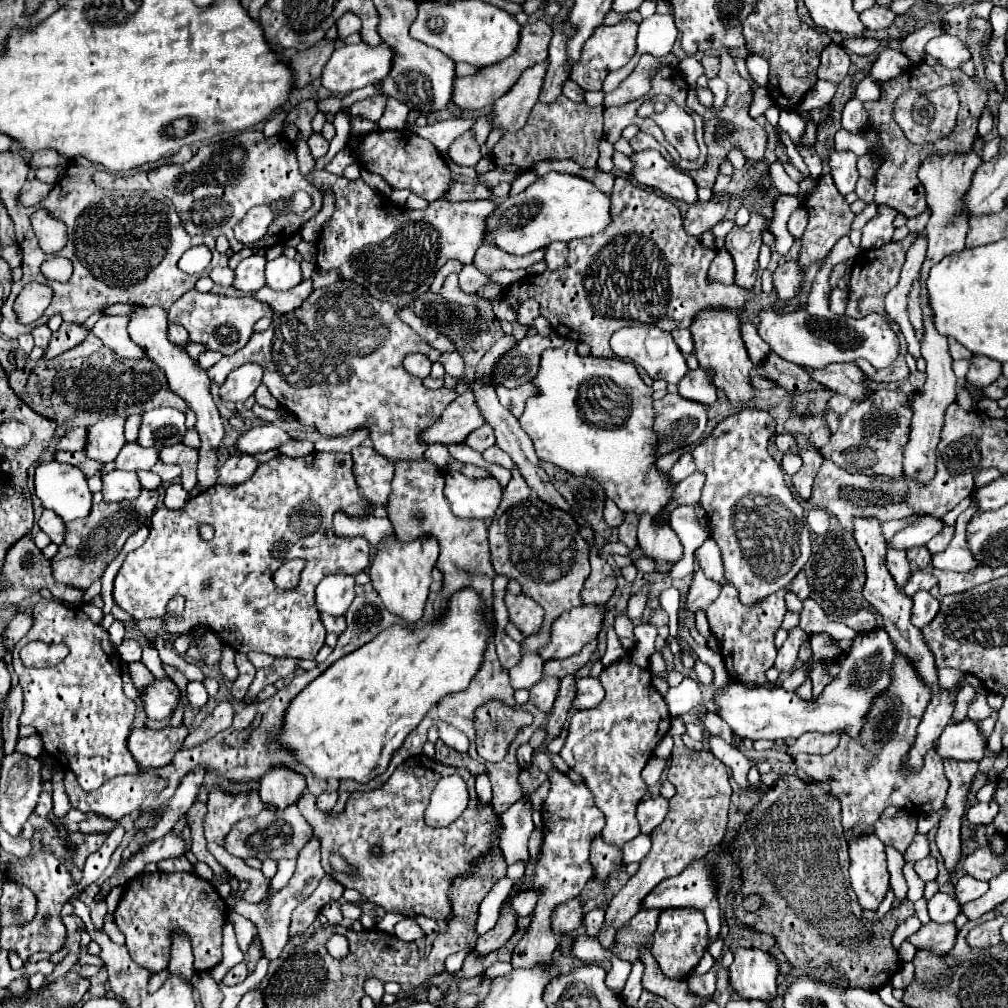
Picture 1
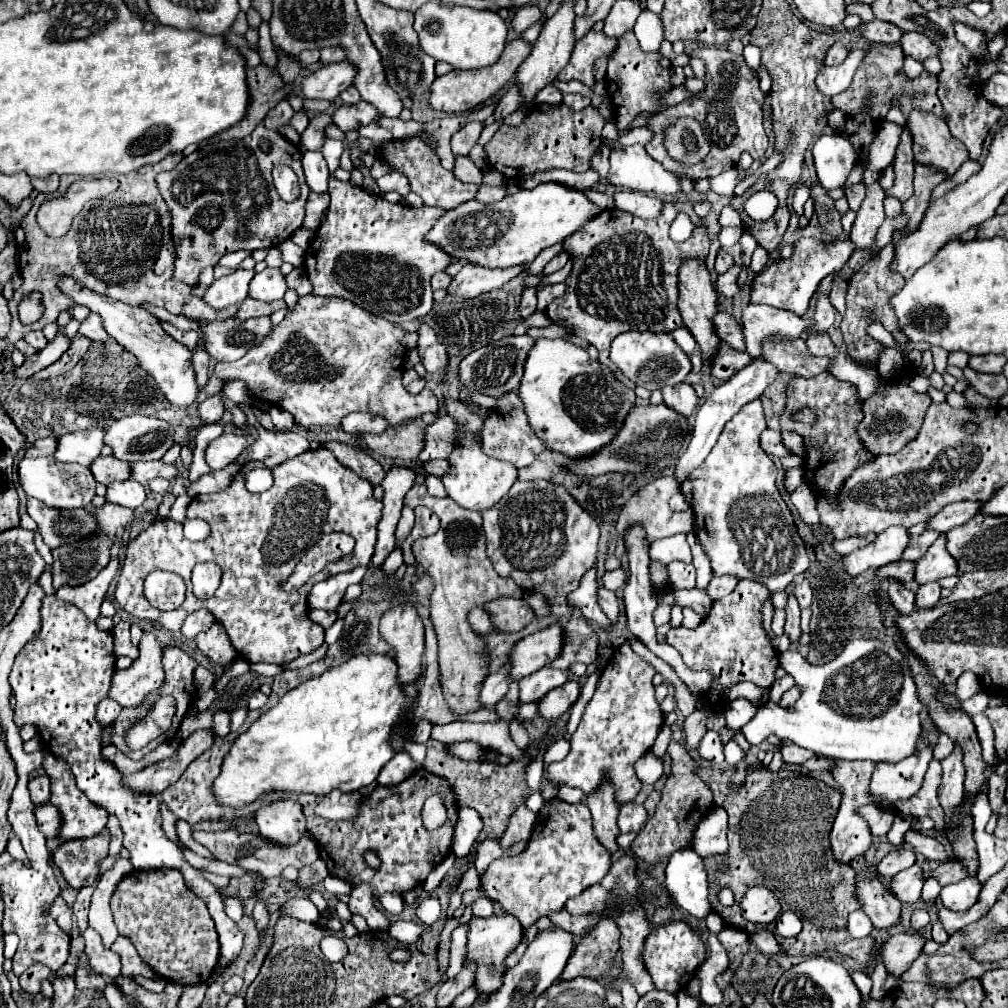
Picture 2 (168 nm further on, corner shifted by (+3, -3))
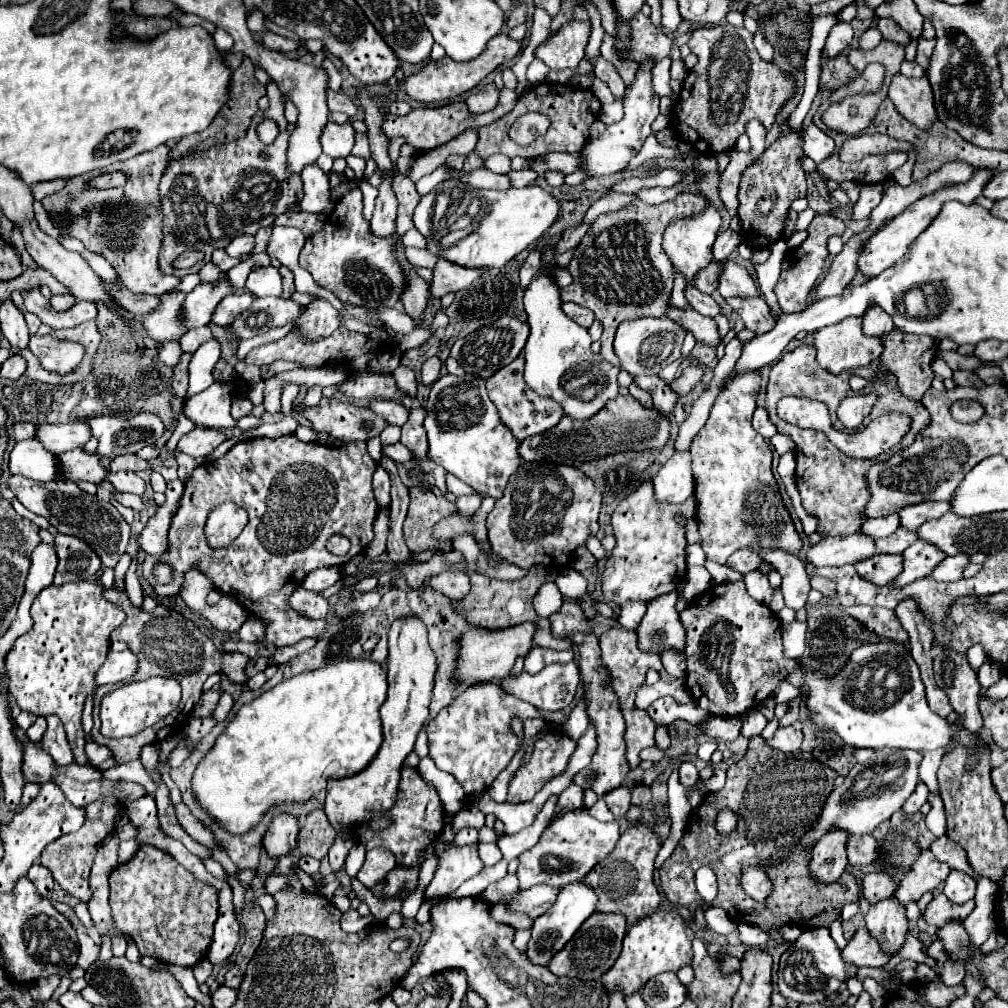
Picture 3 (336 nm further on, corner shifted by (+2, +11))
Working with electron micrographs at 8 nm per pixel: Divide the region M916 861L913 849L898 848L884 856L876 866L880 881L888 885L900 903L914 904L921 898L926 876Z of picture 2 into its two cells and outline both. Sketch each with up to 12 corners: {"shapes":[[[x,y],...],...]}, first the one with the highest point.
{"shapes":[[[911,848],[892,850],[876,866],[888,885],[916,861]],[[917,863],[895,874],[888,888],[900,903],[921,898],[925,878]]]}

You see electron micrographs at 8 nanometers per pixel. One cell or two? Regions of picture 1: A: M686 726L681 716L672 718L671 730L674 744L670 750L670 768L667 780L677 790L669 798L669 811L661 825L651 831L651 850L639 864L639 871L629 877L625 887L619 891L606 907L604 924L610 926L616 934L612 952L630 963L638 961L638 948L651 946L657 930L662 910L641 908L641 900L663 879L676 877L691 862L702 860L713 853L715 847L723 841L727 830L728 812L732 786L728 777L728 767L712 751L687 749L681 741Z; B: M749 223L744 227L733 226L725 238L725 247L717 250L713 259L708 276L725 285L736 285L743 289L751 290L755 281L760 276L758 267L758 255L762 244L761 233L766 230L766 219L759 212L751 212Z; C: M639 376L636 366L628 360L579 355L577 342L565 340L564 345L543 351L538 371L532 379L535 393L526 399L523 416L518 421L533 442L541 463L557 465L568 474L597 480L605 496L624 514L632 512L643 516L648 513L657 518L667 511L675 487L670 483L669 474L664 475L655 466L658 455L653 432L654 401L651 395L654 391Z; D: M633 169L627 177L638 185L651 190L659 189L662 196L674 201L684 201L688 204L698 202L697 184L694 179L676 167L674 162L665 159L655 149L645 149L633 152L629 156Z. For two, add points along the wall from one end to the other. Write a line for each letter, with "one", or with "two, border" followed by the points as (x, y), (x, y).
A: two, border (640, 907), (628, 921), (627, 925), (615, 933)
B: two, border (724, 248), (729, 252), (733, 261), (733, 282), (735, 284)
C: one
D: one

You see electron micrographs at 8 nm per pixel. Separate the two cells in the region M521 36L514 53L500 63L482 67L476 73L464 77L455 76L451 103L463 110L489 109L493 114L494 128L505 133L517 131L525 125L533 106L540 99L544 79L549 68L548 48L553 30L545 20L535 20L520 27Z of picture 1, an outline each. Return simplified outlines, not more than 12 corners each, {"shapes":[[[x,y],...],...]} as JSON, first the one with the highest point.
{"shapes":[[[545,20],[520,27],[514,53],[455,76],[451,103],[491,108],[525,69],[548,58],[553,30]],[[549,58],[525,69],[490,108],[494,128],[525,125],[539,102]]]}

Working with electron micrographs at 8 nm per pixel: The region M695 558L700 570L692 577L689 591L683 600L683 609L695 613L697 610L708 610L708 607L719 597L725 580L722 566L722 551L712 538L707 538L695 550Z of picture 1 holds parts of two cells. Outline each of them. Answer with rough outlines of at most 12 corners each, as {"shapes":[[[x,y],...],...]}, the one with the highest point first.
{"shapes":[[[712,538],[695,550],[700,570],[725,583],[722,551]],[[701,570],[692,577],[683,609],[708,610],[723,583]]]}

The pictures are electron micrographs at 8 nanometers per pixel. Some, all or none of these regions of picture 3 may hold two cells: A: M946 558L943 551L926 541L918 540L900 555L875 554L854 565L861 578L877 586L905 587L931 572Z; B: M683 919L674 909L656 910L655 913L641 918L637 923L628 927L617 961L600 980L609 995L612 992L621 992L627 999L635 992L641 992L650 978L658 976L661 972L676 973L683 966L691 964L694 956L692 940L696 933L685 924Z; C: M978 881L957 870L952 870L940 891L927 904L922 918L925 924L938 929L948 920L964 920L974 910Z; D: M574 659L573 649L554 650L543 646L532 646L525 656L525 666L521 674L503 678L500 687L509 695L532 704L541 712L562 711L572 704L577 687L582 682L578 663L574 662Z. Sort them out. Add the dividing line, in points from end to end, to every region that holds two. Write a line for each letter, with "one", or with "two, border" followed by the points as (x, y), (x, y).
A: two, border (901, 555), (901, 570), (890, 584)
B: one
C: two, border (940, 890), (951, 902), (960, 904), (970, 899), (973, 900)
D: two, border (572, 661), (566, 663), (553, 662), (535, 673), (526, 671), (524, 668)

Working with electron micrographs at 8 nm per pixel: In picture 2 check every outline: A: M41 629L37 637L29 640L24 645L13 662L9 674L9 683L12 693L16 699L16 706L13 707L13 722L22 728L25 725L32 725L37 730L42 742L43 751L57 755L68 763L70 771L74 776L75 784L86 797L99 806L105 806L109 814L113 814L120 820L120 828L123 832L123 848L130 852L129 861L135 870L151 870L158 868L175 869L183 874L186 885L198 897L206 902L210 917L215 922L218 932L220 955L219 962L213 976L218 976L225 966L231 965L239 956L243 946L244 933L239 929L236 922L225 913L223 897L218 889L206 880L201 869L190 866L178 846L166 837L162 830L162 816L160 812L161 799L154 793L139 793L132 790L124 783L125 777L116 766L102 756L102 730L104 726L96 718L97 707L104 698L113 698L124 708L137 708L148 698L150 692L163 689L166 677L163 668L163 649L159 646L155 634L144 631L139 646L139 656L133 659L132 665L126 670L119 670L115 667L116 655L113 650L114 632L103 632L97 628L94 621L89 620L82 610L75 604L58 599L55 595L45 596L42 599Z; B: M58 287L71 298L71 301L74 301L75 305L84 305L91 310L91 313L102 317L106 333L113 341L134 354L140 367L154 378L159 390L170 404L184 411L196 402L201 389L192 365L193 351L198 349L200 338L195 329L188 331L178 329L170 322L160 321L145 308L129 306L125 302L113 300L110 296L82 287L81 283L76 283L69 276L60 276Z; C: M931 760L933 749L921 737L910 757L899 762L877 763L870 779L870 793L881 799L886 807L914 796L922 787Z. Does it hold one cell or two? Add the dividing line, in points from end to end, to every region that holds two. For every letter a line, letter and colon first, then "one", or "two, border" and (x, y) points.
A: two, border (117, 669), (110, 678), (108, 696)
B: two, border (161, 321), (162, 328), (168, 334), (192, 351)
C: one

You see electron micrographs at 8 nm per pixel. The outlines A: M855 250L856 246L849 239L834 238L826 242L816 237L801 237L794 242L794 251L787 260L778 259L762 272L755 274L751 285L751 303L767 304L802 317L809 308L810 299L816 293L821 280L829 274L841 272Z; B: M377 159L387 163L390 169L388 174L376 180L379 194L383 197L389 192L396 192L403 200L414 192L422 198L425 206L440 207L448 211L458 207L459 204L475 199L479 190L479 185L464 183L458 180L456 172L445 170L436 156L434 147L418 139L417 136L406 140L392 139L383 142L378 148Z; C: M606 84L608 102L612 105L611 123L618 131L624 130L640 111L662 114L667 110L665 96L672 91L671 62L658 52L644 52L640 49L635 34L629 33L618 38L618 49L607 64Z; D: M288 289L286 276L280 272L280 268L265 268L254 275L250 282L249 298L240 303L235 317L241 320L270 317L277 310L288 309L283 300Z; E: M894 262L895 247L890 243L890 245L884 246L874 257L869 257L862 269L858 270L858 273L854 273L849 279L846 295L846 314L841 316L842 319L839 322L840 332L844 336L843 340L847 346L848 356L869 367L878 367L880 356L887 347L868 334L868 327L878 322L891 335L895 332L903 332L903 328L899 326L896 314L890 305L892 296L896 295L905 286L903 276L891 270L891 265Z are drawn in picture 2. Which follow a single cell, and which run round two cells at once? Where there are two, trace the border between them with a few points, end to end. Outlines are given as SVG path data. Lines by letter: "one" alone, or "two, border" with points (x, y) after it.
A: one
B: two, border (390, 171), (401, 173), (408, 180), (411, 191)
C: one
D: two, border (249, 297), (264, 301), (282, 299)
E: one

